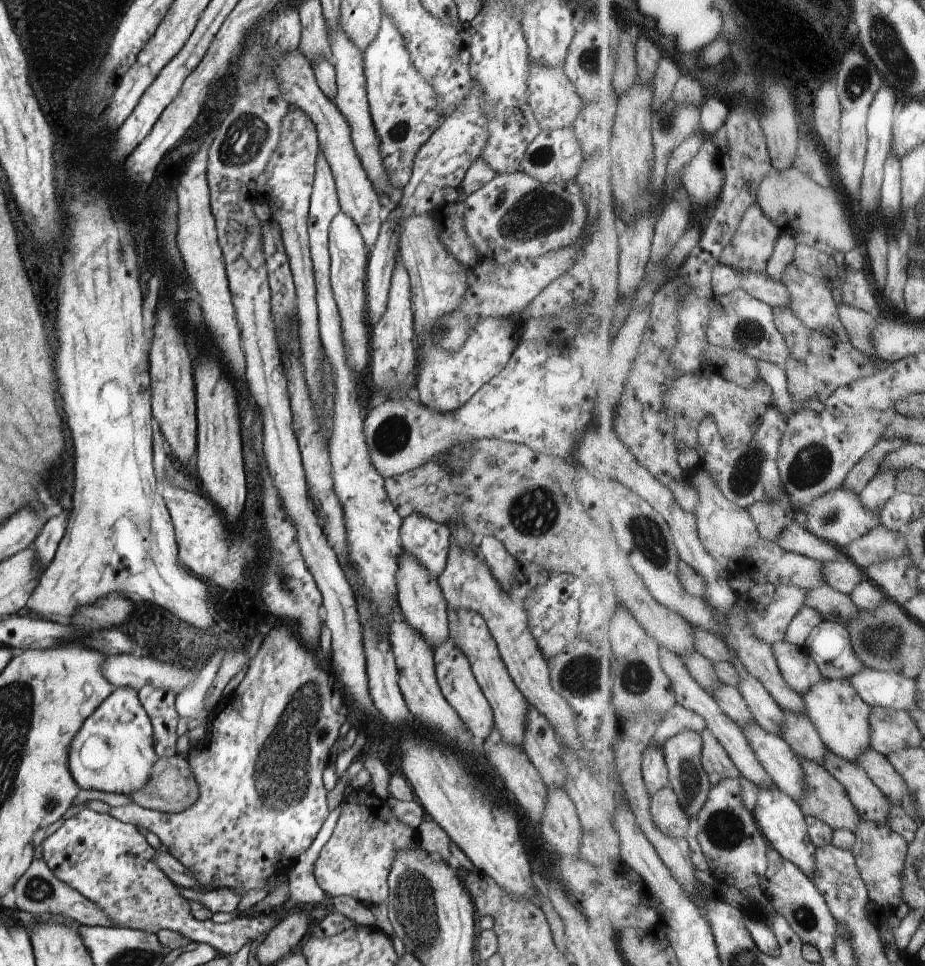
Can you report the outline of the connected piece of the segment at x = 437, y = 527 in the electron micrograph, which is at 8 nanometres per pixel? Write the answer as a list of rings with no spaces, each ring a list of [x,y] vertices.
[[[412,514],[400,526],[401,548],[426,566],[428,574],[438,578],[447,565],[450,552],[450,530],[425,516]]]

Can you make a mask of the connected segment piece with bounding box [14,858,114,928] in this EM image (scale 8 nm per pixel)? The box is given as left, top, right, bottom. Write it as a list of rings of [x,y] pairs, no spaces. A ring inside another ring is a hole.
[[[43,858],[34,859],[28,870],[20,876],[20,880],[14,886],[16,895],[16,908],[24,910],[24,912],[32,912],[36,915],[64,914],[66,918],[72,918],[74,922],[80,925],[89,927],[114,927],[112,920],[108,918],[108,914],[104,910],[100,910],[92,900],[84,898],[78,890],[70,888],[66,882],[62,882],[54,872],[48,868],[46,861]]]

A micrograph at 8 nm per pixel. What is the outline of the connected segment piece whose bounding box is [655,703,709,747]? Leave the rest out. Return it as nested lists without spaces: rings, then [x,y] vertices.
[[[678,703],[661,722],[655,742],[658,746],[665,747],[670,738],[678,736],[682,731],[696,730],[703,733],[708,727],[709,722],[706,716],[702,716],[700,712]]]

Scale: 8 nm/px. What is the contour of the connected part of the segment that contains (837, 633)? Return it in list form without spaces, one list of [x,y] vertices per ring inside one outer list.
[[[826,620],[810,636],[807,648],[830,679],[854,678],[866,670],[847,624]]]

